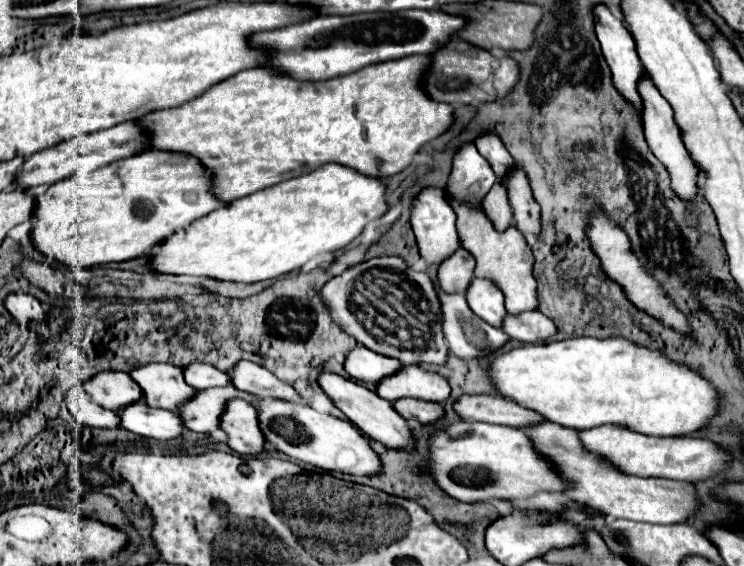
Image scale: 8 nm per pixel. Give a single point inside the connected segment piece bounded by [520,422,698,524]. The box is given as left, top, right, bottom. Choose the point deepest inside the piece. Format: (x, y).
(590, 481)

